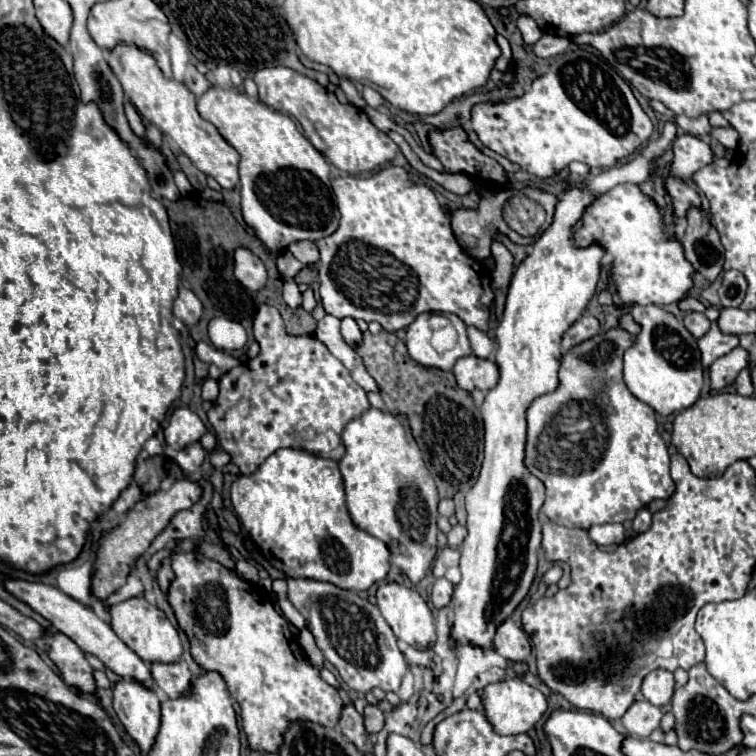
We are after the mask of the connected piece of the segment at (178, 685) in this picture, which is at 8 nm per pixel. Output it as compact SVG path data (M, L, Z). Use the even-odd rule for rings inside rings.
M154 662L150 670L152 670L152 680L156 688L160 688L168 698L178 698L188 692L192 674L190 670L184 670L178 662L172 662L172 664Z

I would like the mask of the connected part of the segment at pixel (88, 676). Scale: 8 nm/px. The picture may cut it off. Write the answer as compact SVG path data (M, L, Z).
M54 632L49 640L48 655L60 668L66 684L78 686L84 692L94 692L96 684L92 678L92 668L84 652L62 632Z

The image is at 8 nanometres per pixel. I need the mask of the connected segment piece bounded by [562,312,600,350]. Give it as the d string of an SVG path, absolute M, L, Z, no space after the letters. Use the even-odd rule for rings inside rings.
M584 312L584 314L564 332L564 336L562 336L562 348L568 350L568 348L572 348L572 346L576 346L576 344L580 344L580 342L584 342L584 340L590 340L592 336L598 334L598 328L600 328L598 320L596 320L592 314Z

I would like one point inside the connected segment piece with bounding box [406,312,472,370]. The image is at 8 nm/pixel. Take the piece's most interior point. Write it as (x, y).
(418, 335)

